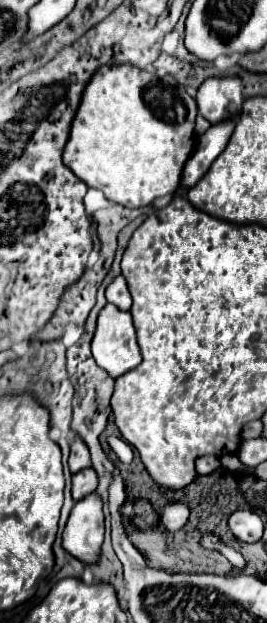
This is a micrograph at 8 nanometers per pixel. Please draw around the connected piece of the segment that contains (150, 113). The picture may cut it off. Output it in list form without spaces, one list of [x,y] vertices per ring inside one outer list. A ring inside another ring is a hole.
[[[119,64],[119,66],[101,66],[95,70],[95,74],[91,76],[91,80],[87,82],[85,90],[83,90],[83,96],[81,96],[81,104],[77,108],[77,114],[71,122],[71,132],[69,132],[69,140],[65,144],[65,150],[63,150],[63,164],[73,172],[77,174],[79,180],[83,180],[87,186],[91,188],[99,188],[107,200],[115,202],[115,204],[121,204],[125,208],[141,208],[141,206],[149,206],[155,198],[159,196],[167,196],[167,194],[173,194],[177,188],[179,188],[179,182],[181,182],[181,172],[183,172],[183,166],[187,162],[187,158],[191,156],[193,152],[193,146],[195,146],[195,118],[197,118],[197,104],[195,100],[181,88],[181,84],[171,78],[171,74],[165,74],[163,78],[157,76],[157,72],[149,72],[149,70],[141,70],[133,64]]]

